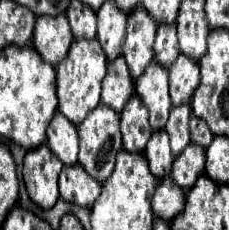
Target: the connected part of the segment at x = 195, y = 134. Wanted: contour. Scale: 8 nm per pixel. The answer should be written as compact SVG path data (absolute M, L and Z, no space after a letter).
M190 116L190 142L194 142L194 144L198 144L198 146L202 146L202 148L208 148L210 146L210 142L212 142L212 132L208 130L208 126L206 126L206 122L202 120L202 118L198 118L198 116Z

